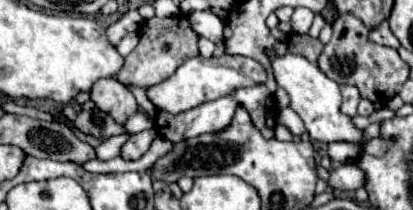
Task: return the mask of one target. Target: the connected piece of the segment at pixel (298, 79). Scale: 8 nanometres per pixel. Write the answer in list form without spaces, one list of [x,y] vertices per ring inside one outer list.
[[[275,50],[269,52],[273,56],[273,72],[275,72],[275,80],[281,88],[287,90],[289,98],[291,98],[291,108],[299,114],[299,118],[303,120],[311,140],[315,142],[353,142],[359,146],[361,154],[371,154],[371,156],[383,156],[395,142],[395,138],[383,140],[373,138],[373,140],[365,140],[363,138],[363,130],[357,128],[349,116],[345,116],[339,108],[341,108],[341,92],[339,92],[339,84],[331,78],[327,78],[317,64],[311,64],[309,60],[303,60],[303,56],[295,56],[295,54],[285,54],[283,58],[277,56]]]

